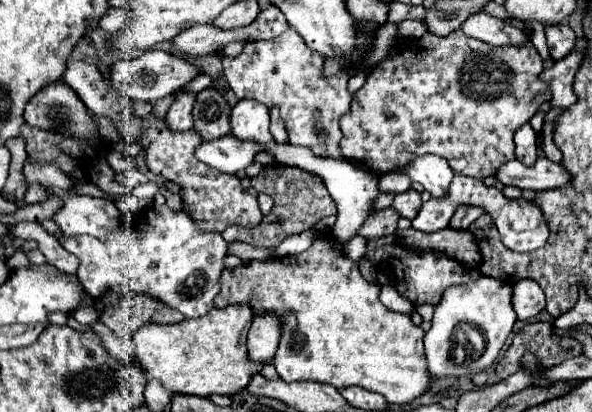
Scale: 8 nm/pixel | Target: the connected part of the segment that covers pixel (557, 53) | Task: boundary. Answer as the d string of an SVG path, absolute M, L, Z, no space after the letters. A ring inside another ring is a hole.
M563 23L549 25L545 27L545 37L547 37L547 45L553 61L567 57L575 49L575 33L569 25L563 25Z

